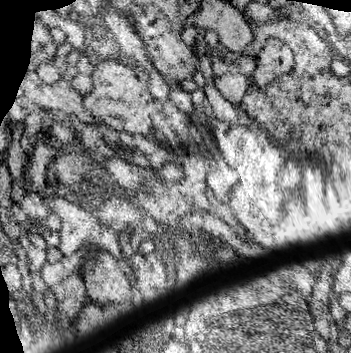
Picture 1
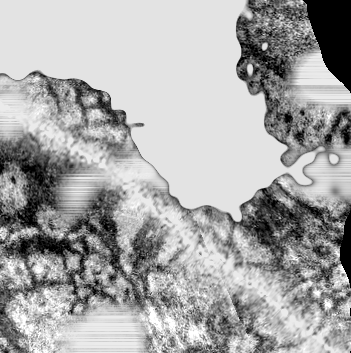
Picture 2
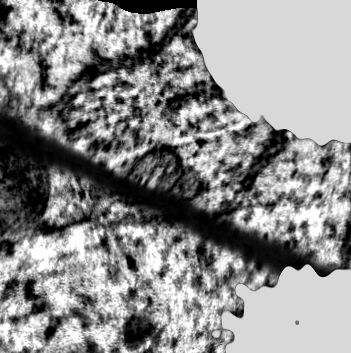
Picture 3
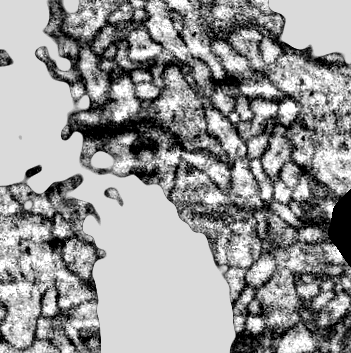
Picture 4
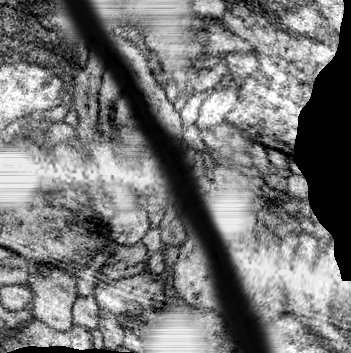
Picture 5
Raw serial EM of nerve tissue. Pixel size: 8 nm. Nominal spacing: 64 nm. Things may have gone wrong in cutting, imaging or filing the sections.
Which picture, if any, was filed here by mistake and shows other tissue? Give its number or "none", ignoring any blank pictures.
3

